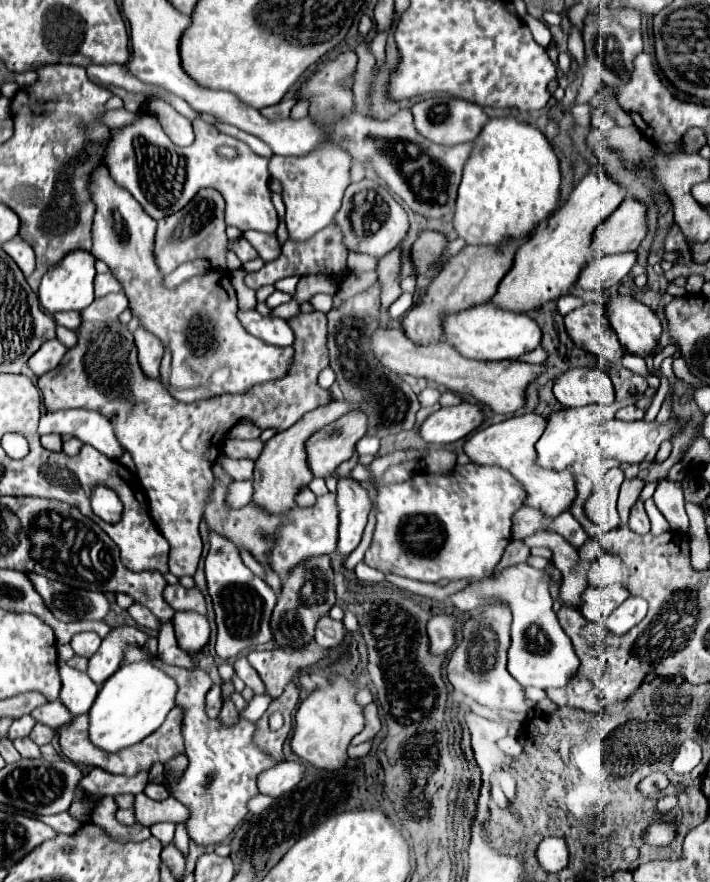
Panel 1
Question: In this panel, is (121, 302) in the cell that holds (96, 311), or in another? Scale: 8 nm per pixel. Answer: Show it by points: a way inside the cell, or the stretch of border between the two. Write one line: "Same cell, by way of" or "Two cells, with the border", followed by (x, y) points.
Same cell, by way of (108, 314)

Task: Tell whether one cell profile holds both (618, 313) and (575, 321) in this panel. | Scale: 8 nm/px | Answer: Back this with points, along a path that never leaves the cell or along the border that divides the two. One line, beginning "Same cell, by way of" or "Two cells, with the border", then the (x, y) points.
Two cells, with the border (607, 304), (610, 324), (618, 335), (618, 340), (624, 347), (625, 352)

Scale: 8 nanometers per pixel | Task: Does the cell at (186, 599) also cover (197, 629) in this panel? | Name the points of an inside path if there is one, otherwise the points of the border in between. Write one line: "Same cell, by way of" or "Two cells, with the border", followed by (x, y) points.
Two cells, with the border (174, 612), (192, 611), (197, 612), (197, 615), (206, 615)

